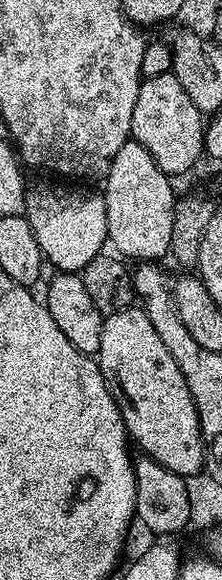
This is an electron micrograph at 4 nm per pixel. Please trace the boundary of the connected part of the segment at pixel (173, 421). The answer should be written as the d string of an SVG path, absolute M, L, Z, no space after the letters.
M127 308L105 317L102 324L102 344L98 361L100 371L106 380L108 390L120 409L124 426L128 429L128 437L133 443L141 446L143 453L162 464L170 472L181 476L201 473L204 470L204 441L200 431L198 412L194 408L194 396L190 396L190 388L186 388L186 380L174 364L174 356L162 344L158 332L154 332L154 324L150 324L150 316L142 308Z

